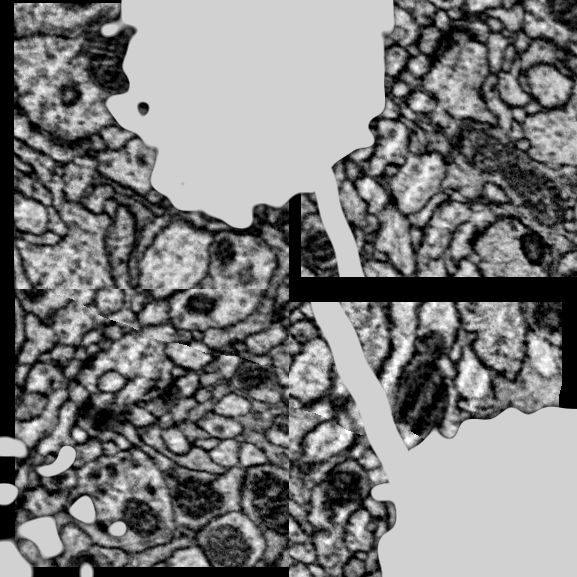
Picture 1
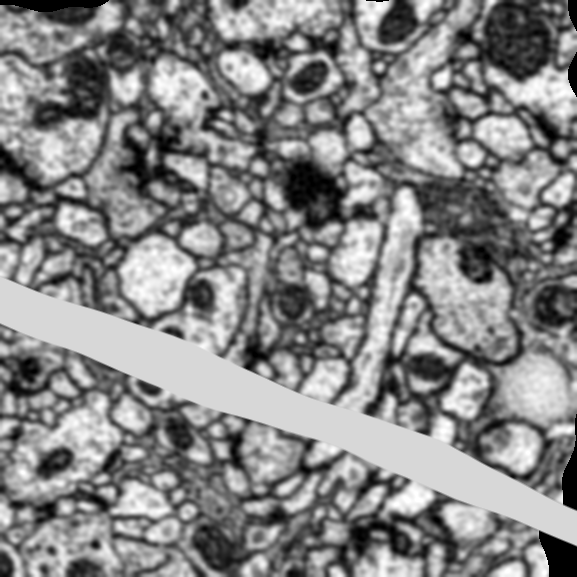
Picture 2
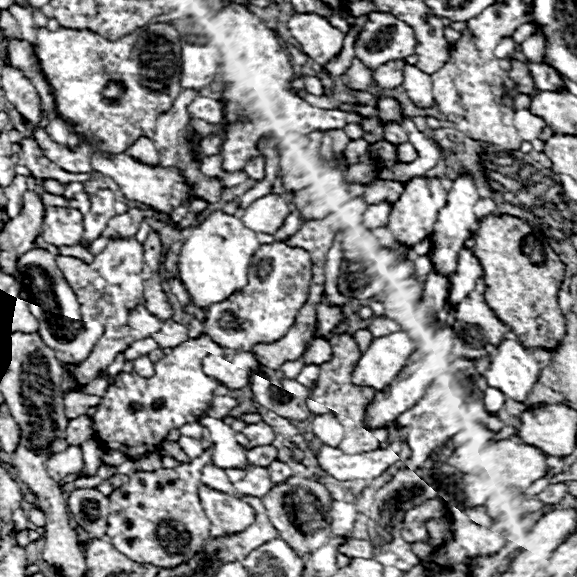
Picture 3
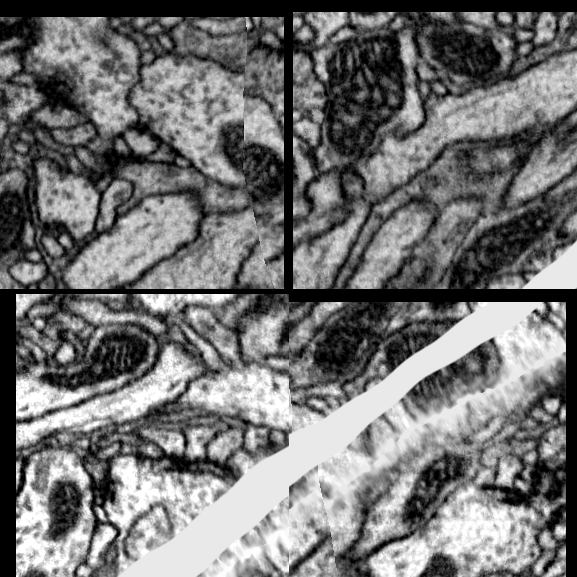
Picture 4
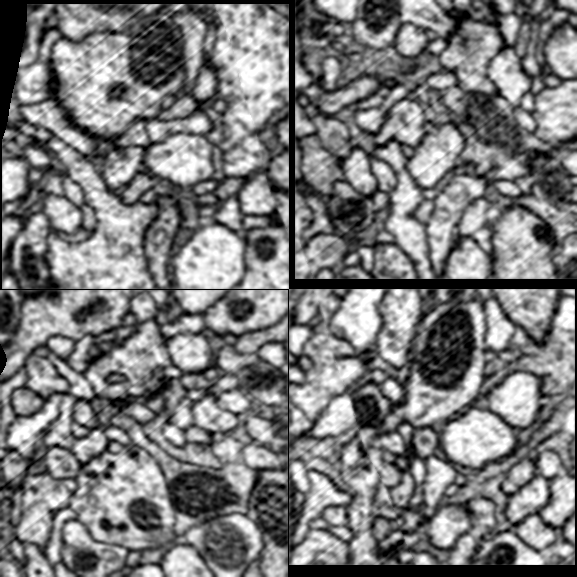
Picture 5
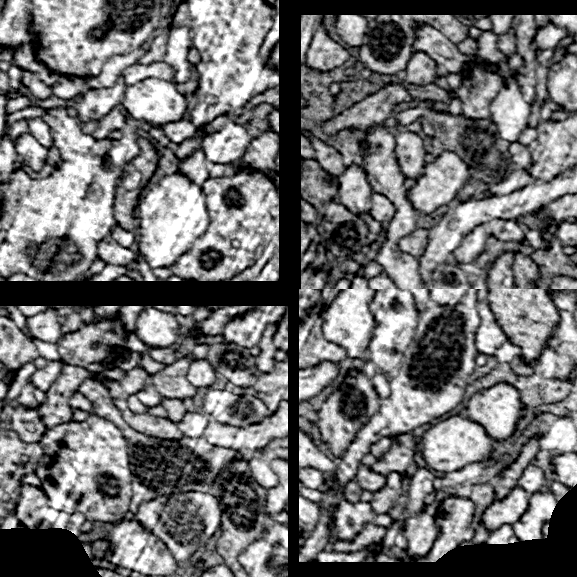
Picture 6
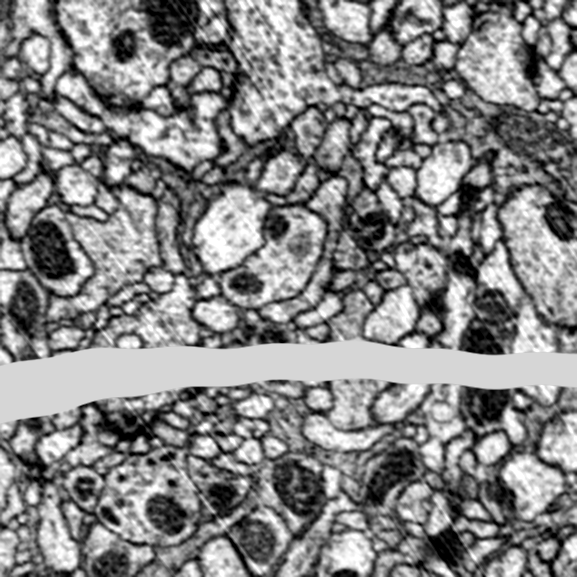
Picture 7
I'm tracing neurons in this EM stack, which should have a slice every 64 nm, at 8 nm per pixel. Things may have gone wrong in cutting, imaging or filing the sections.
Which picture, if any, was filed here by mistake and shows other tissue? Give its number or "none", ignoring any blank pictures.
4

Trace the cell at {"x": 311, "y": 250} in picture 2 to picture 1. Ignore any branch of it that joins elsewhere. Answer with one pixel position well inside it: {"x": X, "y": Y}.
{"x": 374, "y": 194}

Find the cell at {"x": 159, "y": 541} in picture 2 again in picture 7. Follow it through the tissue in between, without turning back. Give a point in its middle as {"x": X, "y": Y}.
{"x": 250, "y": 453}

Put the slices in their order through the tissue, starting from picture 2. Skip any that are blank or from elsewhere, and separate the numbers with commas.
2, 3, 7, 1, 5, 6

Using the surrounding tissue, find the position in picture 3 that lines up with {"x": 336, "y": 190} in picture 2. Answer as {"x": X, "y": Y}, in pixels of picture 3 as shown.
{"x": 397, "y": 155}

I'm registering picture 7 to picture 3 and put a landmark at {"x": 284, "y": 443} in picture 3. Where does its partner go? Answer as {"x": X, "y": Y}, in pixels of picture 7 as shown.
{"x": 276, "y": 418}

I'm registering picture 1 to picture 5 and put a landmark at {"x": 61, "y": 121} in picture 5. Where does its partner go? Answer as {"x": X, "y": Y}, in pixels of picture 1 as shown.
{"x": 20, "y": 126}

